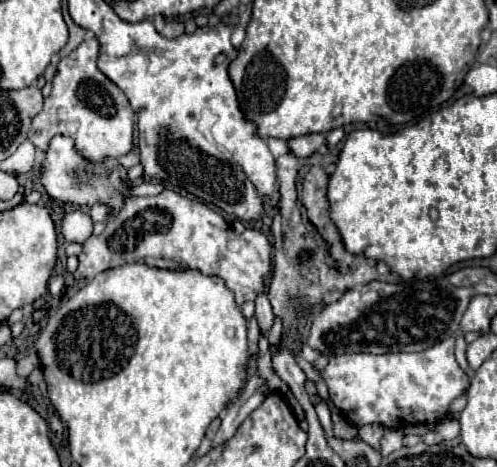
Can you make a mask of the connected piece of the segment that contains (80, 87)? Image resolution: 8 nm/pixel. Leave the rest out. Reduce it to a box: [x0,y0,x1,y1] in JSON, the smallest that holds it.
[29,38,135,164]

